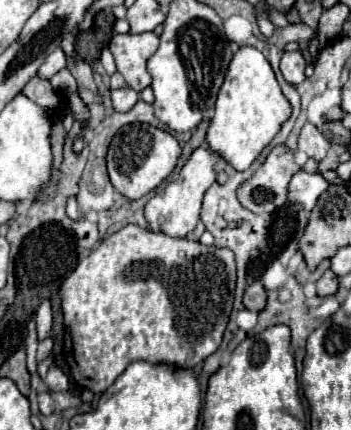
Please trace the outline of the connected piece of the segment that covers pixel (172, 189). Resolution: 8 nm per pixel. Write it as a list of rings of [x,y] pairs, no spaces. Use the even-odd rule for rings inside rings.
[[[205,145],[195,149],[193,155],[189,157],[189,161],[183,165],[179,177],[175,181],[167,183],[163,191],[159,191],[153,199],[147,201],[145,219],[147,219],[151,231],[161,231],[161,233],[165,231],[165,235],[169,235],[169,237],[185,237],[187,233],[191,233],[195,229],[195,225],[199,221],[199,209],[201,209],[203,195],[217,177],[217,173],[213,171],[213,165],[217,159],[219,159],[219,155],[213,153]]]

